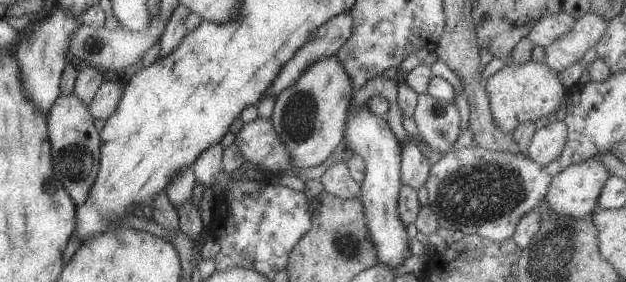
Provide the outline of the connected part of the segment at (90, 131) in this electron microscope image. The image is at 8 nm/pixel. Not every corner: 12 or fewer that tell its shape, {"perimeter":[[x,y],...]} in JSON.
{"perimeter":[[58,94],[47,111],[53,172],[76,206],[99,168],[88,106]]}

